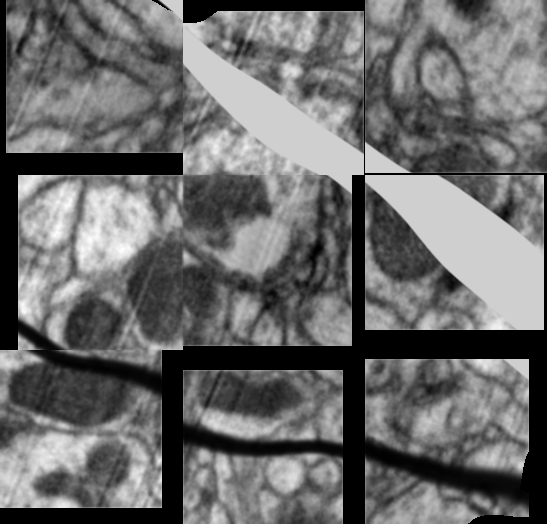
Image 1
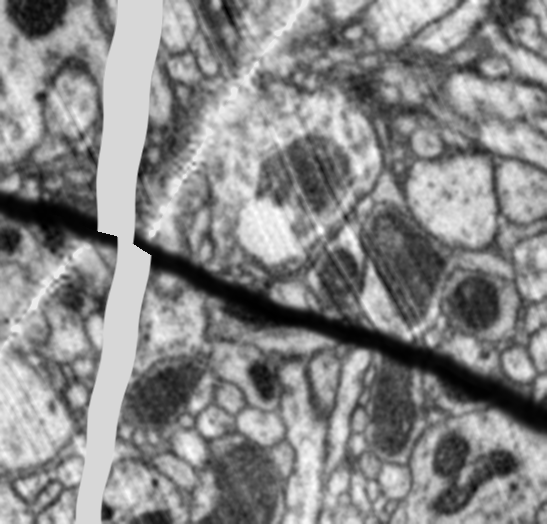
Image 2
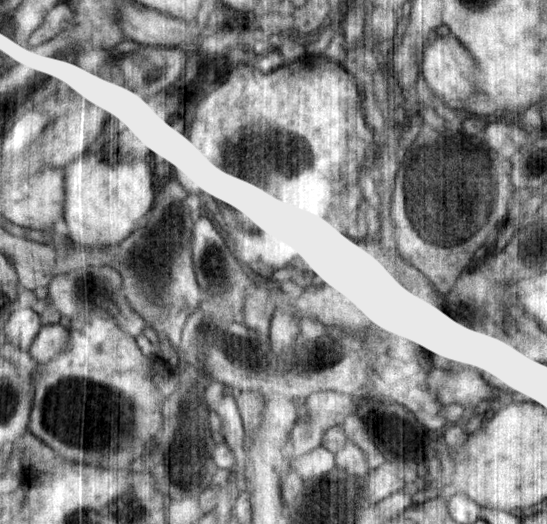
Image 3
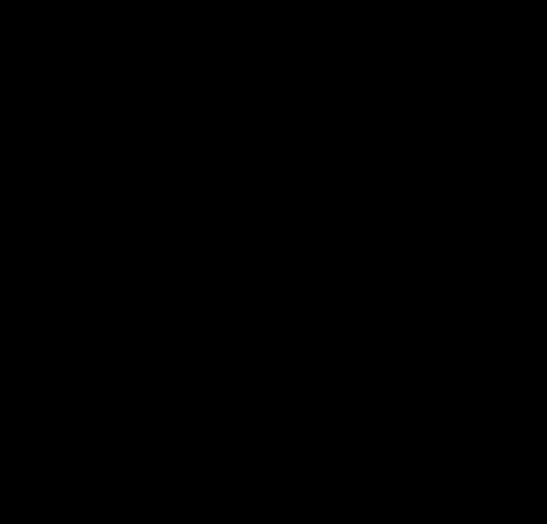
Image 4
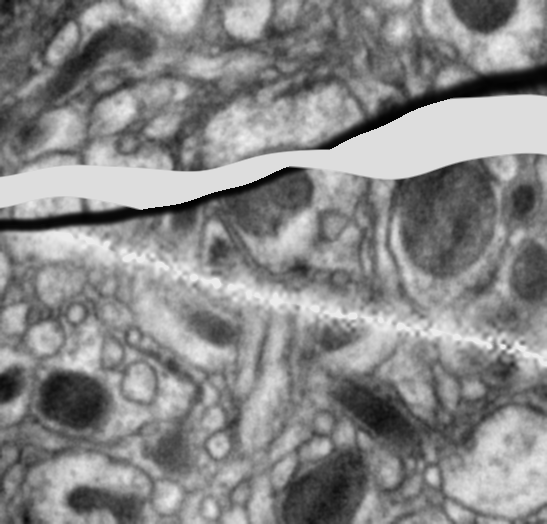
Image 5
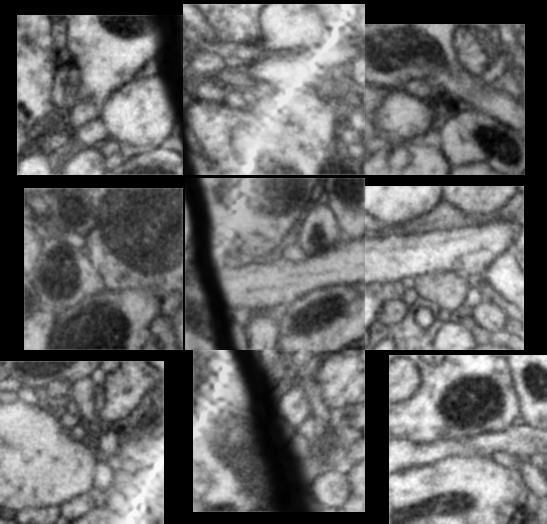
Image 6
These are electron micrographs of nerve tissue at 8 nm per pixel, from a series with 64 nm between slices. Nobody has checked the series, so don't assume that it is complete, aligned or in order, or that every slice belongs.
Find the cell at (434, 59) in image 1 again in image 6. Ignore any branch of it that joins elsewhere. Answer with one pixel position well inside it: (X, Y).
(143, 111)

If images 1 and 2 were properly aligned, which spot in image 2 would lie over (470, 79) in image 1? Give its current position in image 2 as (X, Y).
(38, 103)

